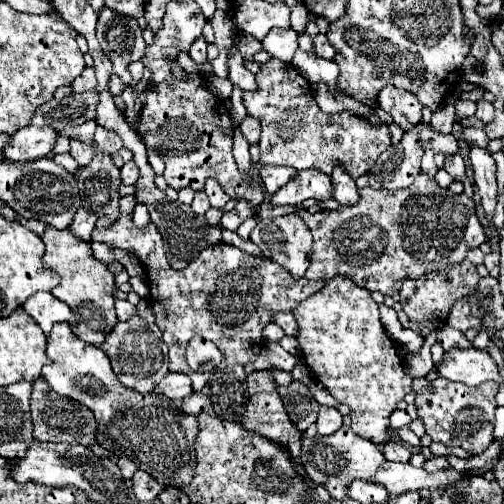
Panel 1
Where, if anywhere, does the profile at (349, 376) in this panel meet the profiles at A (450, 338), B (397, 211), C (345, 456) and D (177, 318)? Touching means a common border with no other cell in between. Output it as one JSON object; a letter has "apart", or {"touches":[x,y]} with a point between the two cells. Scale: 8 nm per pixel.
{"A":"apart","B":{"touches":[351,280]},"C":{"touches":[364,437]},"D":{"touches":[309,295]}}

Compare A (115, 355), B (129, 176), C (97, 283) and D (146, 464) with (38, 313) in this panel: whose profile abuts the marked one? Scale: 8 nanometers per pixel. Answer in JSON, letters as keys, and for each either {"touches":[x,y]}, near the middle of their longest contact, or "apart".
{"A":"apart","B":"apart","C":{"touches":[67,306]},"D":{"touches":[56,323]}}

